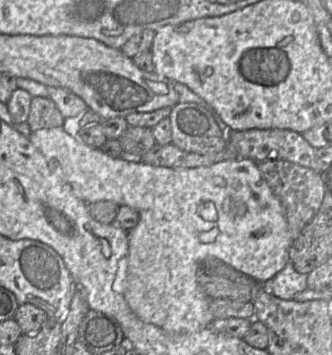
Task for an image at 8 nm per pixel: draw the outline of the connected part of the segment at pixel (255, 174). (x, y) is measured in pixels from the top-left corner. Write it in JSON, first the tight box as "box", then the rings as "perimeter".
{"box":[28,123,292,334],"perimeter":[[[65,123],[62,127],[39,129],[31,132],[28,139],[46,158],[48,167],[56,172],[70,186],[77,198],[87,204],[99,201],[111,201],[119,206],[128,206],[138,213],[139,221],[137,225],[127,232],[128,253],[126,258],[128,265],[123,296],[129,308],[142,321],[154,324],[169,333],[175,334],[195,333],[211,326],[211,323],[214,321],[214,316],[209,308],[211,299],[203,292],[198,282],[198,276],[200,272],[202,272],[202,262],[206,259],[221,260],[235,270],[242,272],[261,284],[271,280],[289,261],[289,249],[292,245],[292,235],[288,228],[285,210],[279,199],[274,195],[270,187],[262,178],[257,162],[251,159],[240,158],[220,161],[209,166],[195,168],[152,166],[139,161],[139,159],[127,158],[125,155],[113,158],[102,152],[99,148],[92,148],[80,141],[76,135],[77,131],[73,127],[69,129],[67,126],[68,125]]]}

